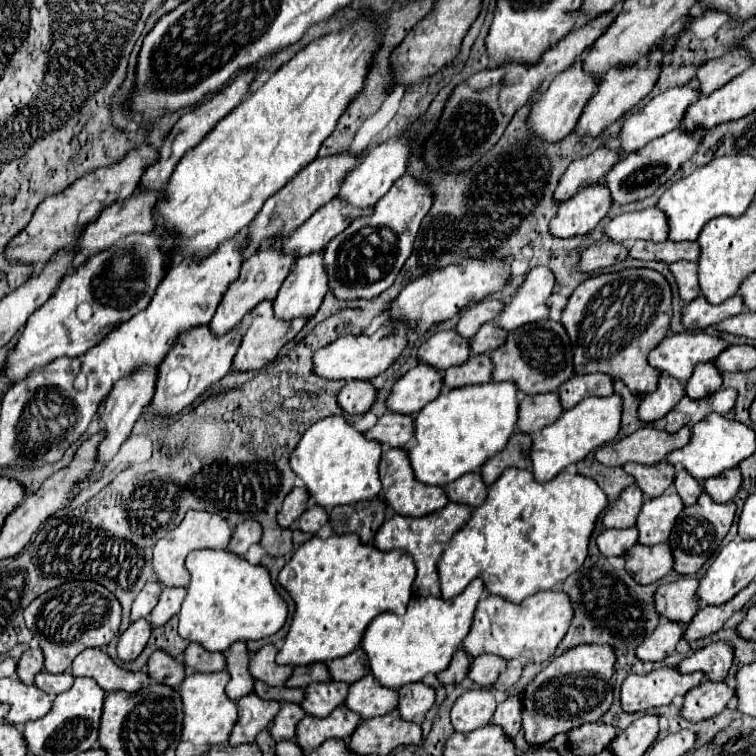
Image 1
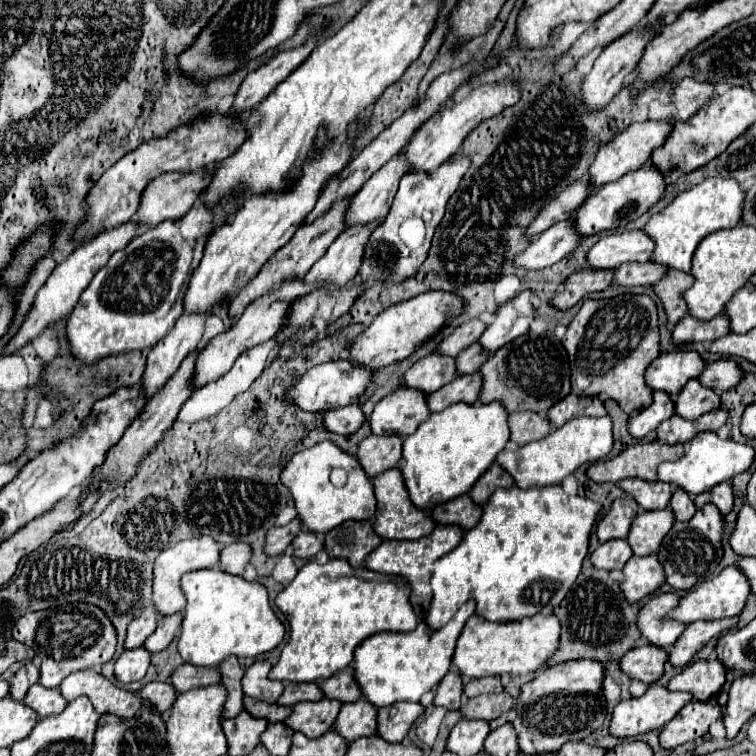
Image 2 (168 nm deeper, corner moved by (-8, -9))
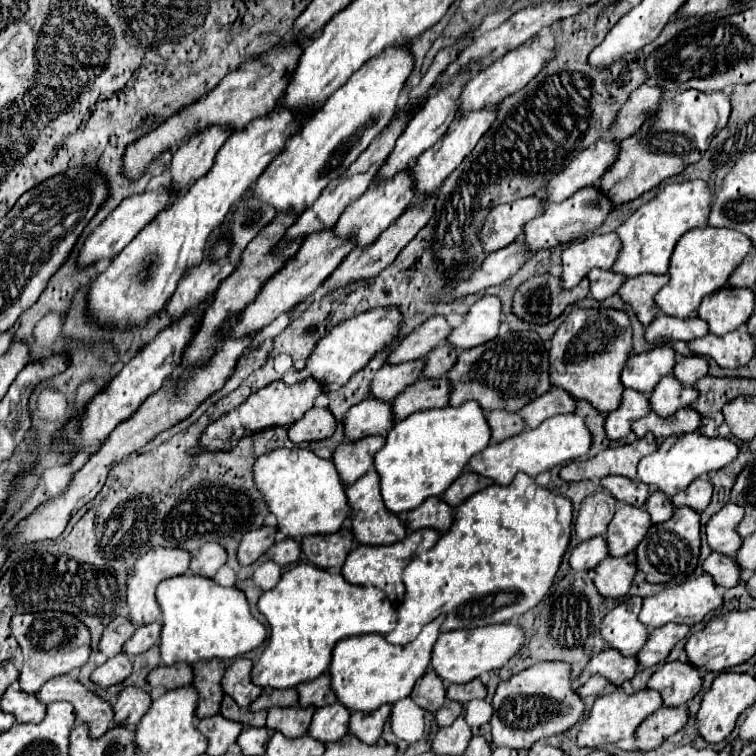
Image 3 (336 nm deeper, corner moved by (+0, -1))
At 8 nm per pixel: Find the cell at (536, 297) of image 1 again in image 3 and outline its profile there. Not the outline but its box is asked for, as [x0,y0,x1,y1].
[447,296,501,350]

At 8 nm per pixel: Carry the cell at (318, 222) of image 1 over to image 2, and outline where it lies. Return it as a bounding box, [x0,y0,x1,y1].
[345,156,407,226]

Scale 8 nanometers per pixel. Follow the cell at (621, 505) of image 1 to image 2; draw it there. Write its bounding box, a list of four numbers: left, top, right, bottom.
[597,496,639,542]

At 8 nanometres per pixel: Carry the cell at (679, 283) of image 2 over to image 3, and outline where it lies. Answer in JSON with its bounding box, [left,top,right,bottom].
[617,274,667,326]

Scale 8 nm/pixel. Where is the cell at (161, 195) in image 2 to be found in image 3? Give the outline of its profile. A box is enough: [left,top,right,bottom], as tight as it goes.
[169,126,229,192]

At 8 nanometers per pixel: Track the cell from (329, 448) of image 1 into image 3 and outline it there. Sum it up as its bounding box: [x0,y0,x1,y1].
[253,448,351,540]

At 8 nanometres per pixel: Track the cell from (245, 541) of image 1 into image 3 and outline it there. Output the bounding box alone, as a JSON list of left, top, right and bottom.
[189,542,227,578]

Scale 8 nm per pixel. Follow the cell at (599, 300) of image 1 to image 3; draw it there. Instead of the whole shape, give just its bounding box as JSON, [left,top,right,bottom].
[551,306,631,414]

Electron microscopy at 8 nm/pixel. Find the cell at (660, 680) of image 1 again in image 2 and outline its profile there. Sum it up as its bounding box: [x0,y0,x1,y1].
[611,684,691,738]

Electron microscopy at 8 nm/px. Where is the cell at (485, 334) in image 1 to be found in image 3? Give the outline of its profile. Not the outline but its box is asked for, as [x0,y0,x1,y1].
[423,344,457,378]

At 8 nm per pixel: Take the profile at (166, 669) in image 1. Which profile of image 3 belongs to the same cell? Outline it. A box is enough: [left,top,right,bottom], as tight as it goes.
[113,686,151,728]

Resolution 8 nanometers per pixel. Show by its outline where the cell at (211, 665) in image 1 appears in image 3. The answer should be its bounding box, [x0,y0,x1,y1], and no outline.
[147,664,193,690]

